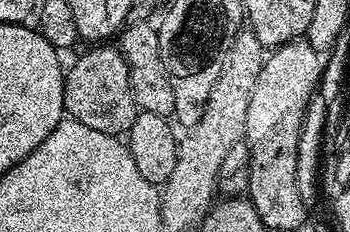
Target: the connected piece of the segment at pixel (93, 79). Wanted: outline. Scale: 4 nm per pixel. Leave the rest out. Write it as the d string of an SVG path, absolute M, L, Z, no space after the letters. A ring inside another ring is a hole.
M112 44L93 45L72 67L70 65L67 67L64 75L64 109L67 117L86 124L86 128L98 128L98 132L124 136L134 124L138 111L134 96L130 92L130 76L126 60L115 45L108 45Z

